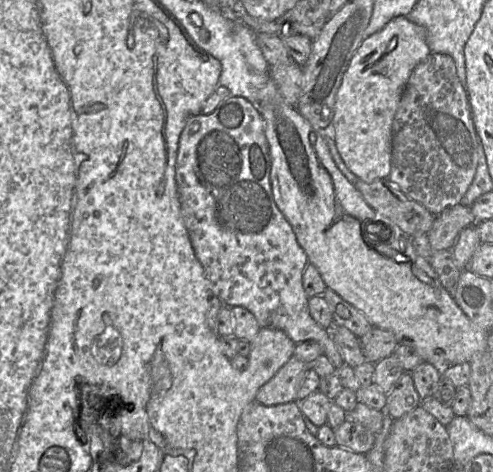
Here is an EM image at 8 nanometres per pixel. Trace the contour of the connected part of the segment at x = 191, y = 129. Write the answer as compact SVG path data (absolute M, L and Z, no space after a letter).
M229 96L211 114L191 116L180 136L175 170L184 225L214 296L225 306L245 307L254 314L261 327L282 330L295 344L315 340L338 369L344 360L330 330L322 328L310 314L309 297L303 288L303 272L309 262L308 257L274 200L270 173L271 158L265 123L253 103L243 97Z

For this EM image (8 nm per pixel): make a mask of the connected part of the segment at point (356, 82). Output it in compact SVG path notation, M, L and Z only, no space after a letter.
M398 16L389 21L380 31L366 37L351 58L337 90L331 131L344 163L360 180L373 182L389 176L394 115L413 69L430 53L425 29L412 23L405 16Z

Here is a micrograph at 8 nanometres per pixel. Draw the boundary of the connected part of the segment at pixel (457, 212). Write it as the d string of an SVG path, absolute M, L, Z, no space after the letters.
M457 204L446 208L435 216L430 230L427 232L429 245L433 251L451 250L459 233L476 220L470 207Z

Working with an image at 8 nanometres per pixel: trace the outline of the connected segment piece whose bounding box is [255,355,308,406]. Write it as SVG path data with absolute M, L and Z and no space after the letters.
M294 355L256 394L256 401L265 406L297 401L308 364Z

